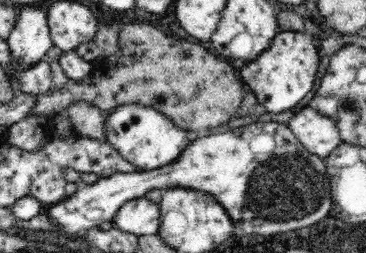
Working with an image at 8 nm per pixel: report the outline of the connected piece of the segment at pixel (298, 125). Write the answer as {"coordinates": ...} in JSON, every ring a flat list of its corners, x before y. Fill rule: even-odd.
{"coordinates":[[309,105,298,111,287,126,305,149,321,158,328,157,341,142,336,122]]}

